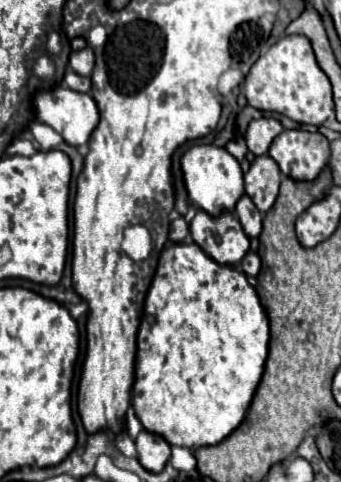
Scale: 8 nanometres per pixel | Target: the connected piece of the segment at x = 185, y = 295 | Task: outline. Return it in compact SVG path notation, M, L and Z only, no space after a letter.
M195 243L163 249L147 291L137 331L133 409L145 431L161 435L169 445L217 445L243 421L261 381L269 345L269 319L245 273L209 259Z

